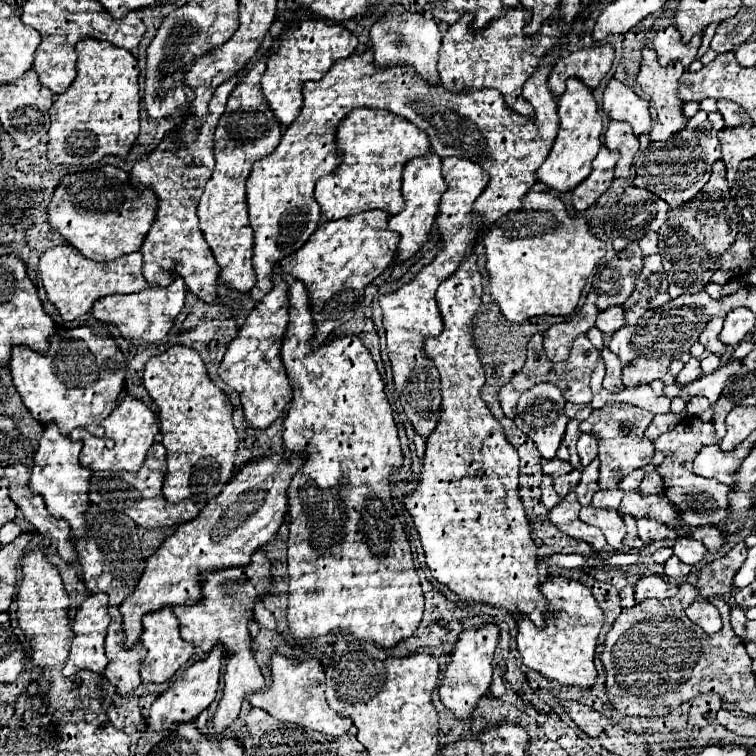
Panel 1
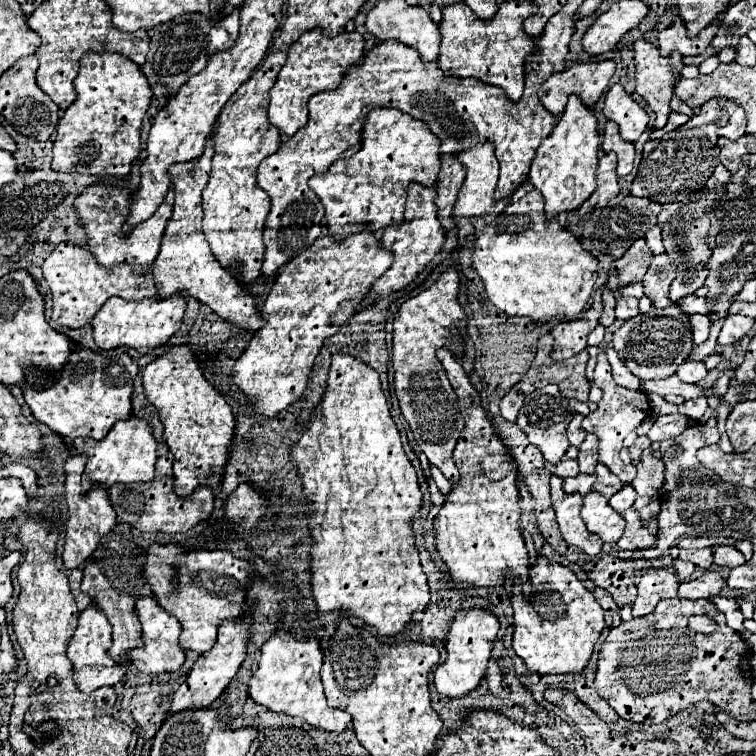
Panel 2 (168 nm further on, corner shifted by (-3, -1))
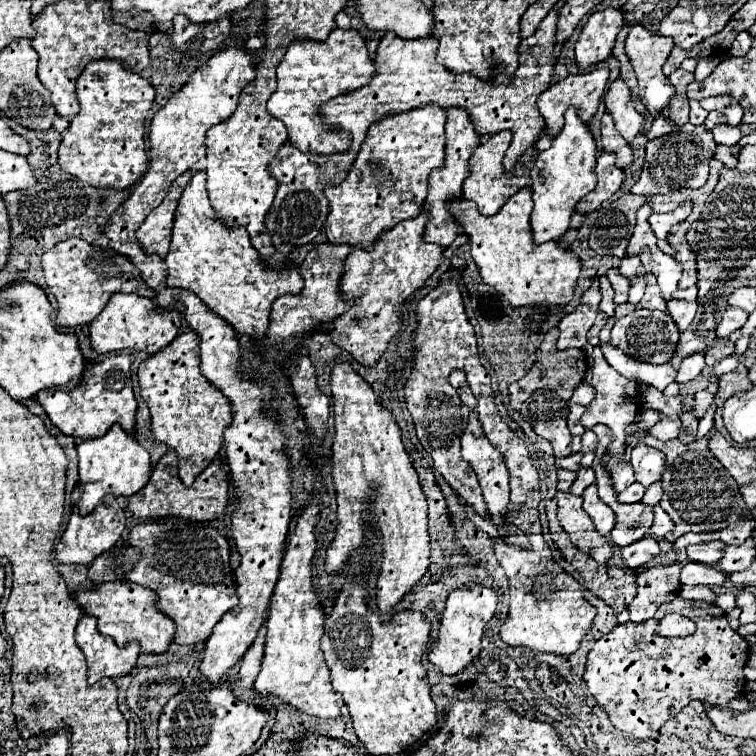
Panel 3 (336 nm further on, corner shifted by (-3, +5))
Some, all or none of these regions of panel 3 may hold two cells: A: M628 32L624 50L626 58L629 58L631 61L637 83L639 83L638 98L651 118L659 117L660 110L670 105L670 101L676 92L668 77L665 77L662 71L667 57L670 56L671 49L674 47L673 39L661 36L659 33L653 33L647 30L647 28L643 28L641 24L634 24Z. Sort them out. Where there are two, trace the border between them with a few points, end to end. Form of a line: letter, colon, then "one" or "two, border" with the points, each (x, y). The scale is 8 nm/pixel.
A: one

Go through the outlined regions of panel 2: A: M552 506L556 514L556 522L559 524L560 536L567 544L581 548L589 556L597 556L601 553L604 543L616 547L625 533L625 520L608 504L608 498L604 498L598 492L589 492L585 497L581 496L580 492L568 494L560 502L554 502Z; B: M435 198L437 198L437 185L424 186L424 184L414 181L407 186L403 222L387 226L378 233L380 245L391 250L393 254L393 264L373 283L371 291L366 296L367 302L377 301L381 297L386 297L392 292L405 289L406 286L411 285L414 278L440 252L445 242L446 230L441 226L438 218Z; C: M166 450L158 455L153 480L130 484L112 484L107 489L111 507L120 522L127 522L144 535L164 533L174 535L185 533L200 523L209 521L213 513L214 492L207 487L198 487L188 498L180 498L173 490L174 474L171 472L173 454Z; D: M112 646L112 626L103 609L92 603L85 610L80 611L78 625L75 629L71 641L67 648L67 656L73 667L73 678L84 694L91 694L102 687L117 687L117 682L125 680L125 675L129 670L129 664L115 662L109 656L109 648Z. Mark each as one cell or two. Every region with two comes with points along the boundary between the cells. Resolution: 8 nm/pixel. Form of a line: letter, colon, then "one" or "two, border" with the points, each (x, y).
A: two, border (584, 497), (579, 513), (583, 523), (604, 542)
B: one
C: one
D: one

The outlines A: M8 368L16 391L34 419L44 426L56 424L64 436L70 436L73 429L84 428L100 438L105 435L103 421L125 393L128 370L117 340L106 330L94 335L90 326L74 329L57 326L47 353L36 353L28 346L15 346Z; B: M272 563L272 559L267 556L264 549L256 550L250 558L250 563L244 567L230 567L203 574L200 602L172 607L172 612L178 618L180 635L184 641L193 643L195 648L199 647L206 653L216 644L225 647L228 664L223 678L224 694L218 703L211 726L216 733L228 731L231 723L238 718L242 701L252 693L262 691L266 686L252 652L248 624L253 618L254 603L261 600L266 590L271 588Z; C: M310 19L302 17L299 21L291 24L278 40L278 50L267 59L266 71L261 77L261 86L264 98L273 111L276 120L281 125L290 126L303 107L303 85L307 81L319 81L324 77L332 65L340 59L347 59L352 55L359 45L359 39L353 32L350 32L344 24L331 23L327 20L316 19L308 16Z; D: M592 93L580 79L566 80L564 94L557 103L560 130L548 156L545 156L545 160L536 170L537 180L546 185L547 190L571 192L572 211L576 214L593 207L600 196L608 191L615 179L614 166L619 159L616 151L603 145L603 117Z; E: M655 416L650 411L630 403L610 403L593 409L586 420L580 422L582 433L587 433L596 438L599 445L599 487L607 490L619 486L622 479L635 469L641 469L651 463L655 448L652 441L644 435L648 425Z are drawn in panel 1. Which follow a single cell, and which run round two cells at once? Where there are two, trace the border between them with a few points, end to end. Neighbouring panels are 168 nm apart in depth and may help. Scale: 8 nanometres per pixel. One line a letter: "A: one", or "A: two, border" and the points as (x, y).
A: one
B: one
C: one
D: two, border (602, 144), (591, 161), (589, 175), (570, 191)
E: one

